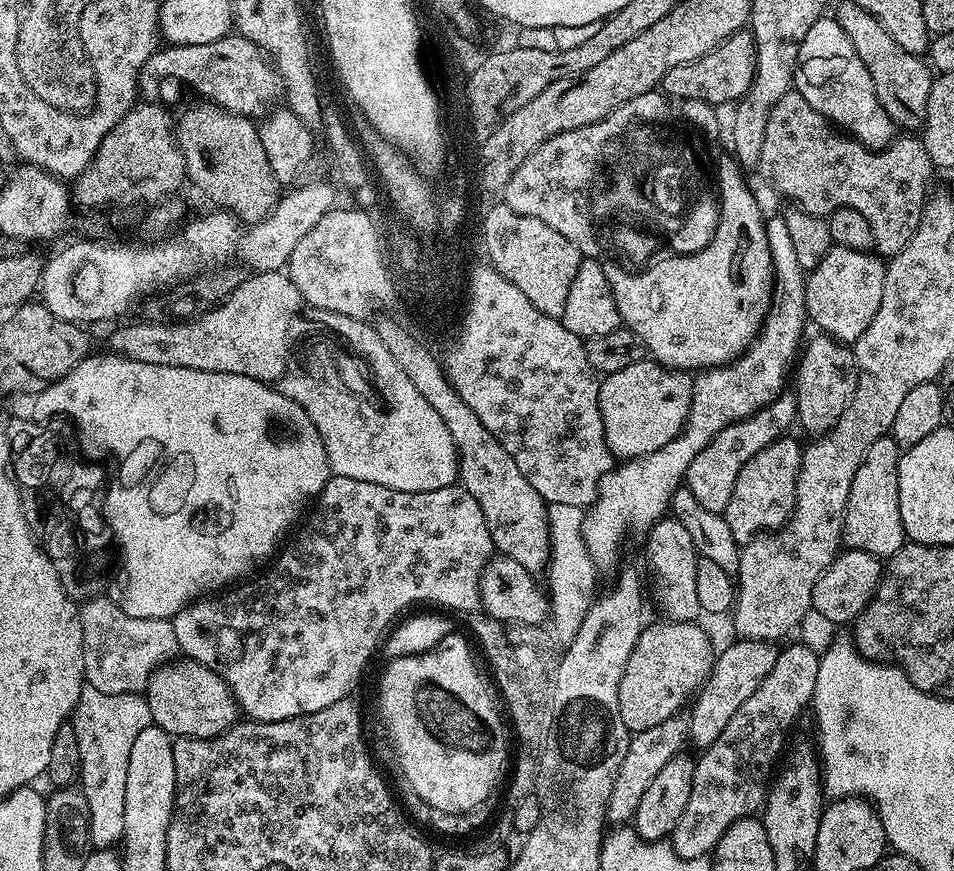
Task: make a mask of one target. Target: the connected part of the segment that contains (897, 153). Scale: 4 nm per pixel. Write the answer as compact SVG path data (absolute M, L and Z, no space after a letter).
M793 90L778 98L778 102L774 102L770 118L766 118L766 138L762 141L762 158L758 172L761 172L788 202L811 215L827 218L839 208L856 210L858 214L862 214L862 218L866 218L866 222L870 222L875 251L881 257L891 258L898 254L898 250L902 250L902 246L906 246L906 242L910 242L910 238L918 230L924 206L930 199L928 187L932 184L934 166L923 143L912 136L915 135L904 134L893 139L883 150L869 150L859 140L849 138L843 131L833 127L827 118L814 110L814 106L810 106L810 102L806 102L806 98L802 98L800 92Z

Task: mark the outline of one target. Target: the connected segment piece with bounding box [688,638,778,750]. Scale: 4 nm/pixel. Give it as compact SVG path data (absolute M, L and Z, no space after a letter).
M739 638L733 639L733 641L725 652L721 651L717 655L707 682L701 686L691 705L693 708L688 716L688 739L693 745L696 743L697 749L700 750L709 748L711 744L718 742L718 734L722 734L722 730L726 730L726 722L730 722L730 718L734 718L738 706L742 706L742 702L746 702L746 698L750 698L750 694L754 694L754 690L758 690L758 686L762 686L762 678L766 678L766 674L770 674L770 670L774 670L778 651L775 643L767 640L741 640Z

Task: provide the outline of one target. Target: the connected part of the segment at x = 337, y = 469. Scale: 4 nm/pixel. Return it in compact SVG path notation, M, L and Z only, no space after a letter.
M314 308L311 309L310 315L312 315L312 324L316 326L319 326L323 320L330 320L330 331L327 333L330 339L346 340L354 350L358 350L358 352L364 356L364 360L358 358L358 362L364 362L364 422L358 420L352 428L348 426L346 408L338 408L338 392L336 392L332 386L322 386L320 382L316 382L314 378L310 378L310 376L306 374L306 369L303 367L299 370L289 370L285 372L278 381L280 393L286 398L298 402L298 406L302 406L302 410L306 410L310 422L314 422L318 434L326 446L326 458L328 459L329 469L337 476L358 478L358 482L374 482L378 486L386 486L390 490L402 490L403 492L429 492L430 490L442 490L443 488L453 487L458 480L458 457L456 447L454 446L454 438L450 438L450 430L446 430L446 422L442 422L442 418L438 418L438 410L434 410L434 406L430 406L430 402L426 402L426 398L422 398L422 394L418 394L418 386L414 386L414 382L410 382L410 378L406 378L406 370L402 370L402 366L398 366L398 362L394 362L390 350L386 350L386 346L382 346L382 338L378 338L375 327L373 327L371 323L363 320L355 320L354 318L346 318L346 314L338 314L330 310L318 310Z

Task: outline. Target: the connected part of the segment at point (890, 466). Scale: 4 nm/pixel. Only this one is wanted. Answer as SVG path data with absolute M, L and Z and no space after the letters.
M891 435L878 438L878 442L866 450L864 460L858 466L858 474L854 474L854 486L850 486L850 498L846 502L842 541L845 549L864 550L866 554L887 558L904 547L906 537L898 506L898 466L901 455L902 451Z

